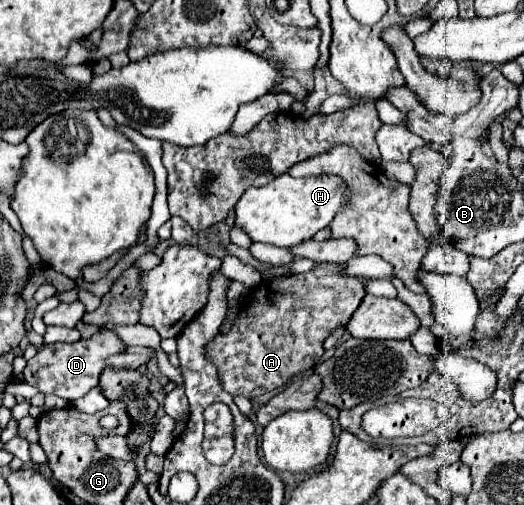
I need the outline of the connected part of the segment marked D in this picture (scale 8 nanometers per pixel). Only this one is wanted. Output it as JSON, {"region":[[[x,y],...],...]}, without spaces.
{"region":[[[109,328],[99,330],[91,338],[81,338],[73,344],[45,344],[31,360],[27,360],[27,366],[23,370],[27,384],[35,386],[43,394],[55,394],[69,402],[77,400],[79,396],[85,396],[97,382],[99,374],[103,370],[103,360],[111,354],[125,352],[129,346]]]}

